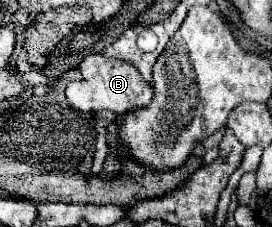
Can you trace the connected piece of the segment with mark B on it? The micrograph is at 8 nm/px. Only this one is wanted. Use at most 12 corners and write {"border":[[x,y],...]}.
{"border":[[87,55],[65,95],[79,111],[124,114],[153,99],[131,63]]}

